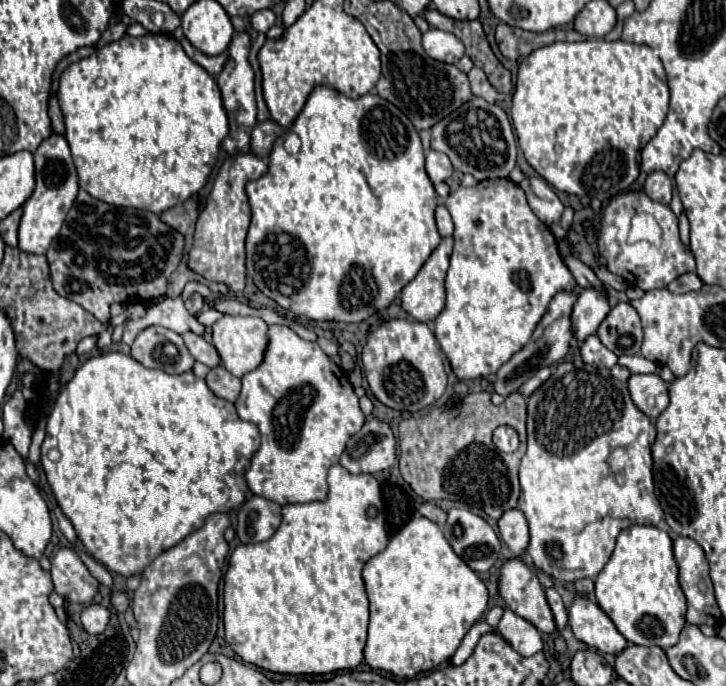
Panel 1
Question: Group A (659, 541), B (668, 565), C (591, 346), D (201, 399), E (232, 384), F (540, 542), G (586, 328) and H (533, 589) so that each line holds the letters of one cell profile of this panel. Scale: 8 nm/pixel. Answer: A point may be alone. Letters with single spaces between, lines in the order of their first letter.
A B
C
D
E
F
G
H

